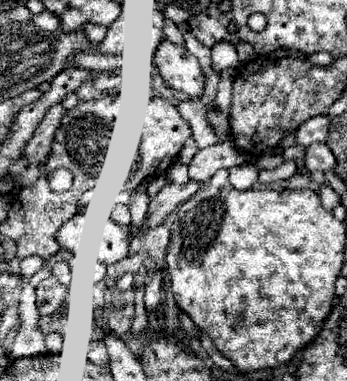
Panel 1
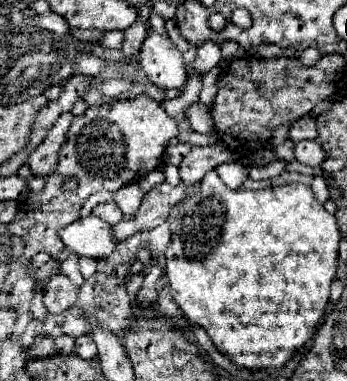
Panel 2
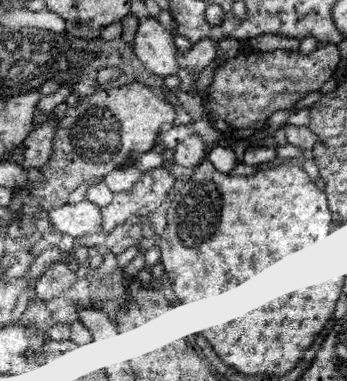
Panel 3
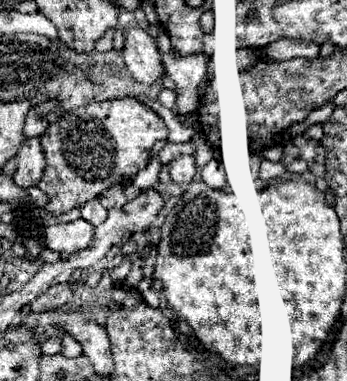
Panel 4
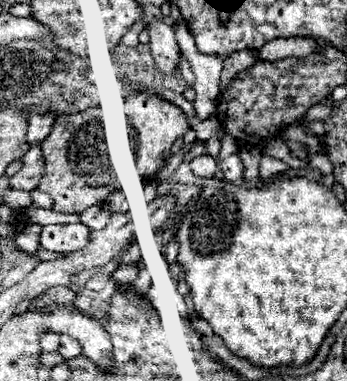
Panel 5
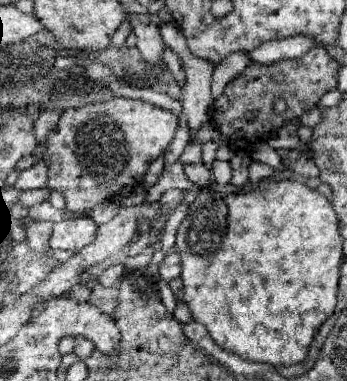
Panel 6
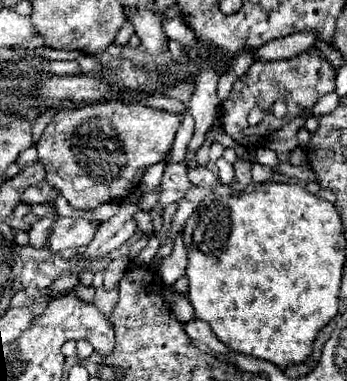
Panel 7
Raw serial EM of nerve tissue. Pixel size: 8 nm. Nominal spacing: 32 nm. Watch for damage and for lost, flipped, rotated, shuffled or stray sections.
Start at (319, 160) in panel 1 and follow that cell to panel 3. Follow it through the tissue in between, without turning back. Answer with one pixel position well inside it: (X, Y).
(300, 137)

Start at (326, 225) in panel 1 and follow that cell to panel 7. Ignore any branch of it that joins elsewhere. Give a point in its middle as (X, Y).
(265, 269)

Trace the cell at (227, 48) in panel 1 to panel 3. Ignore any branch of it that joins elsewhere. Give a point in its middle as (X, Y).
(201, 54)

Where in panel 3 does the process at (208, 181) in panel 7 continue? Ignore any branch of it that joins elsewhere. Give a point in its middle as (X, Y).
(192, 151)

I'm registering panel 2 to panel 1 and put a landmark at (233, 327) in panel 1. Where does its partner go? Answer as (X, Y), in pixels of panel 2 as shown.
(230, 324)

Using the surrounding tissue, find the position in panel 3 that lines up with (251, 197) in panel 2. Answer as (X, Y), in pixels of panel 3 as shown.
(245, 182)

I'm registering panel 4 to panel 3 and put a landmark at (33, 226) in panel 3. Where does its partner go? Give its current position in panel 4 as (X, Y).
(33, 245)

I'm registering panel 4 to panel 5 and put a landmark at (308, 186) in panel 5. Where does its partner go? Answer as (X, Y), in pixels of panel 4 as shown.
(300, 187)

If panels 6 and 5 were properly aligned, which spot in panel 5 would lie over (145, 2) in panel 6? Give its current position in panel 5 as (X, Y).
(157, 0)

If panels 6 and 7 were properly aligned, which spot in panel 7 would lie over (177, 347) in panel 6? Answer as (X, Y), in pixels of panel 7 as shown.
(179, 349)

